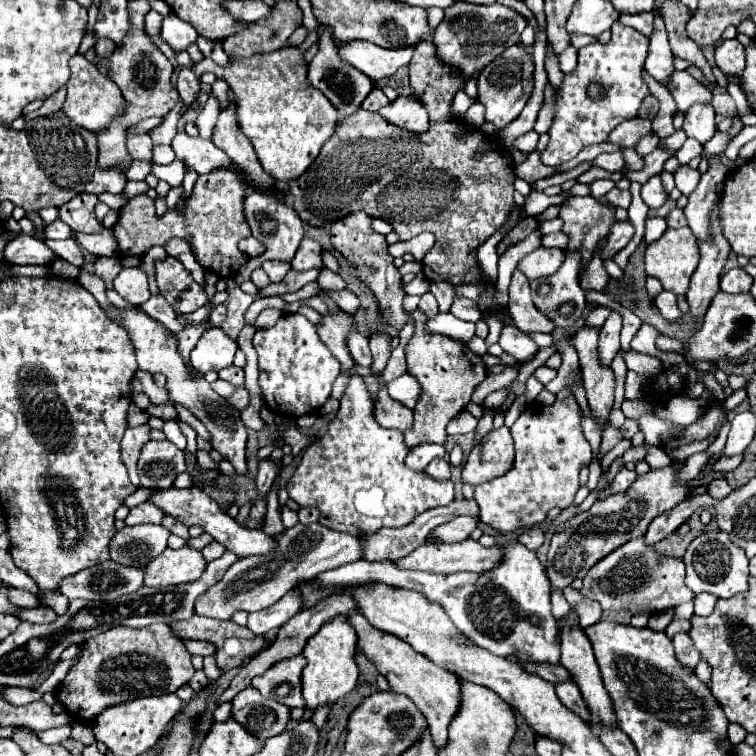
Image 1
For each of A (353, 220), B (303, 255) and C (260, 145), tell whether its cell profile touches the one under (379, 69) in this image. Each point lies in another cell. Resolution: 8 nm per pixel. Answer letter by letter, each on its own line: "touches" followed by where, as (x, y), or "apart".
A: apart
B: apart
C: apart

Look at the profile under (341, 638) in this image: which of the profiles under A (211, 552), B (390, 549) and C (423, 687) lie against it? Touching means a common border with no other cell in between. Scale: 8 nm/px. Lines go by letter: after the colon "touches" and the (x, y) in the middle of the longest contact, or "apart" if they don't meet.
A: apart
B: apart
C: touches (354, 631)

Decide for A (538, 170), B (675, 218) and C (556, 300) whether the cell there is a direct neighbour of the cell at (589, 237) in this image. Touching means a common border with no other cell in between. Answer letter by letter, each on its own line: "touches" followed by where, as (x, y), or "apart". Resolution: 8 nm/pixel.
A: apart
B: apart
C: touches (580, 253)

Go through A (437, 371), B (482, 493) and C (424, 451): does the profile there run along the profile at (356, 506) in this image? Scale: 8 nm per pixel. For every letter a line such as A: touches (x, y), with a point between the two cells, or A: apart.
A: touches (404, 442)
B: apart
C: touches (409, 467)

